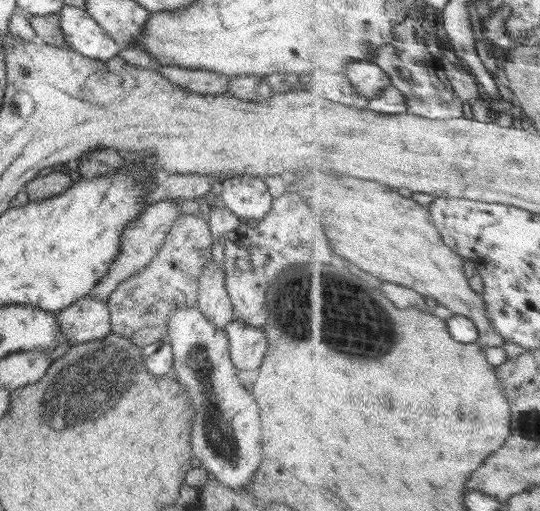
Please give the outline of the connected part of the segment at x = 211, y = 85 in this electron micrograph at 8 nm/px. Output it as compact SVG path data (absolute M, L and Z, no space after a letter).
M159 65L159 73L179 87L196 94L215 95L228 93L227 88L229 88L230 78L214 71L175 65Z

